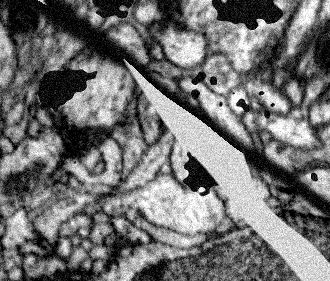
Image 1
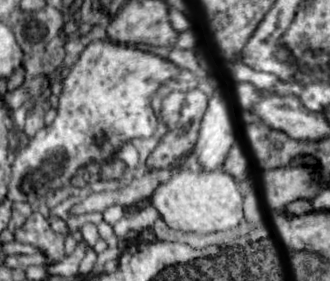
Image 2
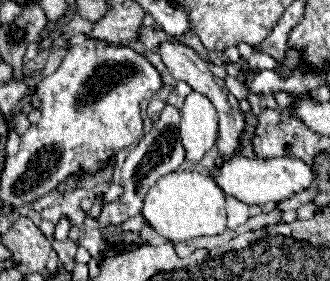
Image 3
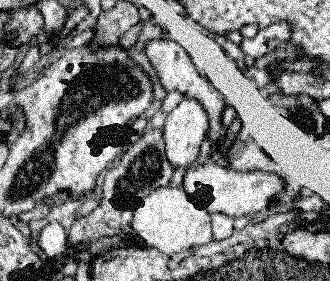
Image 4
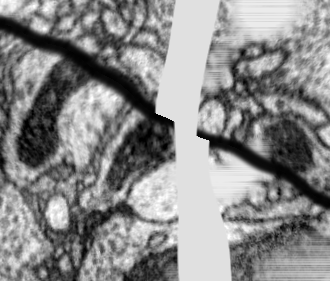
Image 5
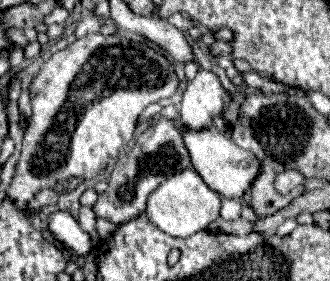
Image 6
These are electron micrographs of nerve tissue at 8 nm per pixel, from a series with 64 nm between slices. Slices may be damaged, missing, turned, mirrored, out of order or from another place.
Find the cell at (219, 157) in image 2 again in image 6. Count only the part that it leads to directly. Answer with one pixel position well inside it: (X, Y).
(204, 98)

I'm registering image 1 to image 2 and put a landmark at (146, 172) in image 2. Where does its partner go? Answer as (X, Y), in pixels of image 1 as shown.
(129, 170)

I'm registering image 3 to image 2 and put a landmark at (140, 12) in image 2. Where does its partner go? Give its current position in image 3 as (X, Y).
(124, 17)

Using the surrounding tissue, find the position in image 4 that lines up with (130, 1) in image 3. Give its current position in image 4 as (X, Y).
(127, 5)

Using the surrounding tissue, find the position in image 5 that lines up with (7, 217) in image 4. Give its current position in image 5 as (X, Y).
(19, 188)

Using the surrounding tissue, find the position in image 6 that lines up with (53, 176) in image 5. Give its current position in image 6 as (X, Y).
(57, 191)

